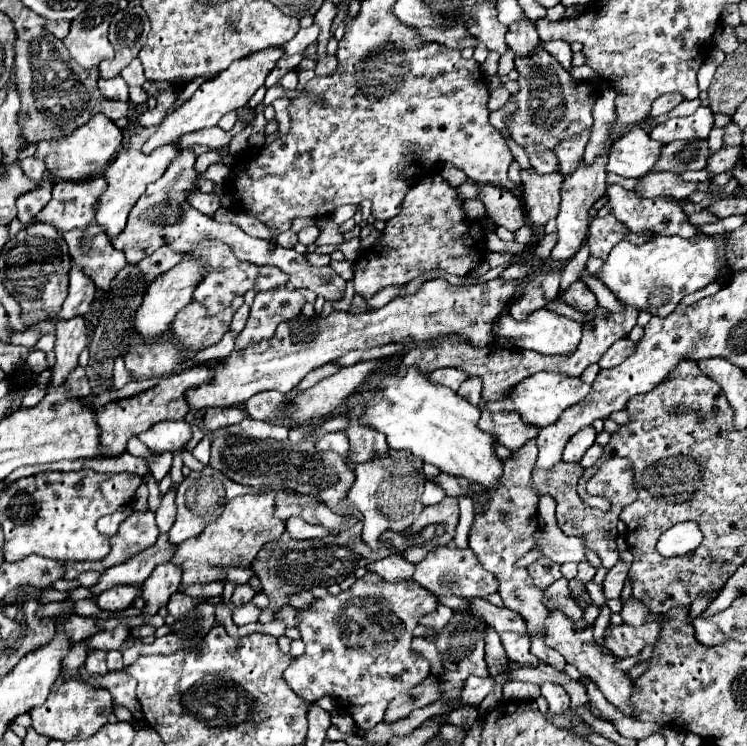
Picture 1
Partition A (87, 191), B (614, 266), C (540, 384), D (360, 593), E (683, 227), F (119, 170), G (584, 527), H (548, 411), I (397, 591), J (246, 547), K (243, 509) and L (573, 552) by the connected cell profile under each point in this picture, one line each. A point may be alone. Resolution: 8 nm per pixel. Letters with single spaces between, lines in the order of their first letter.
A
B
C H
D I
E
F
G
J K
L

